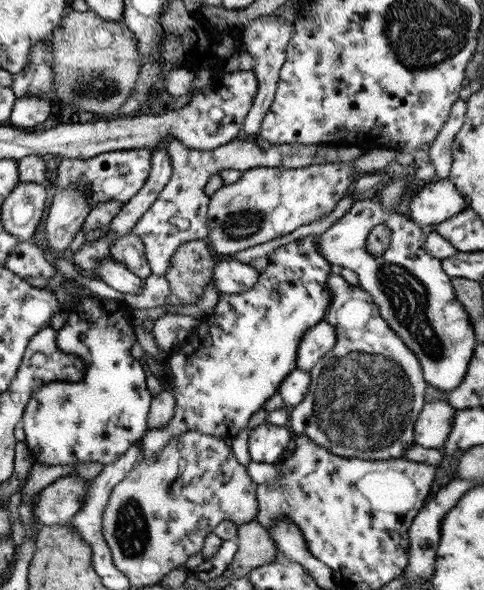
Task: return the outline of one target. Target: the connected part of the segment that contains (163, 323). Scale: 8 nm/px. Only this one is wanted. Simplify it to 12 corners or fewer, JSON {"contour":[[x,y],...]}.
{"contour":[[167,312],[154,321],[150,335],[167,352],[177,346],[179,327],[191,330],[200,320]]}

